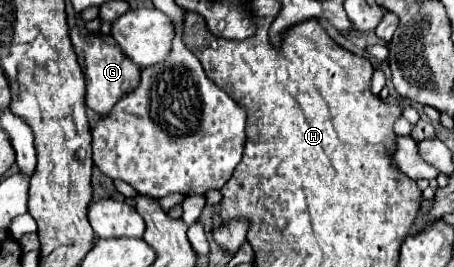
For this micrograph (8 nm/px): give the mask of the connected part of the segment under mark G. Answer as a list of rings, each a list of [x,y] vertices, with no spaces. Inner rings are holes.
[[[75,25],[71,29],[71,41],[73,41],[75,53],[77,53],[81,71],[85,75],[85,83],[87,83],[85,105],[99,115],[107,115],[111,107],[117,103],[117,99],[121,99],[123,95],[127,95],[129,91],[137,87],[141,69],[133,65],[133,61],[121,51],[121,47],[117,47],[115,39],[111,37],[105,37],[101,33],[89,33],[85,27]]]

